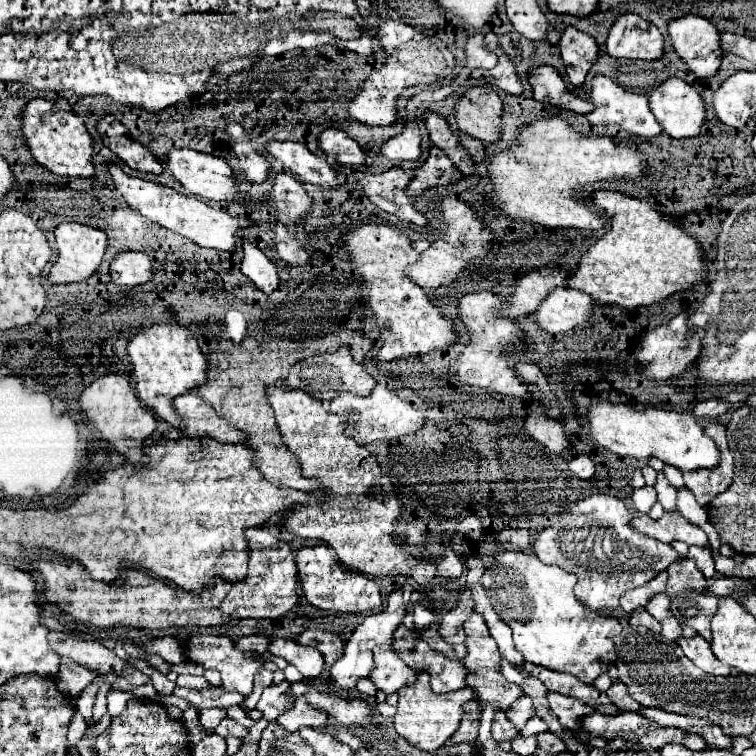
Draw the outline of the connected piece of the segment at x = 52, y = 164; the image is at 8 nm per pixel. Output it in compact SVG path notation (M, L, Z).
M33 99L23 111L23 133L31 155L51 173L67 177L95 177L93 139L85 129L83 119L73 113L67 99Z

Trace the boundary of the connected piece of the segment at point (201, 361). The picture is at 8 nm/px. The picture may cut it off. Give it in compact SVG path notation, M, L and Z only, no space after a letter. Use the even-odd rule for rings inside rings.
M157 323L145 331L139 331L137 337L129 341L127 353L131 357L137 397L149 405L163 421L179 427L179 415L169 411L171 399L207 383L207 357L201 353L195 337L189 333L189 329L179 327L177 323Z

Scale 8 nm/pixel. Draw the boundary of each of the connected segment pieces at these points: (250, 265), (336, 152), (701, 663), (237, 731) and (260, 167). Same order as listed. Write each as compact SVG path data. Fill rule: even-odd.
M245 241L243 243L243 263L241 263L241 273L247 275L257 289L261 289L263 293L271 293L279 287L279 273L273 261L269 261L259 249L257 245Z
M327 129L319 135L319 143L321 143L321 149L325 151L325 155L337 157L337 161L341 165L357 165L357 167L369 165L365 149L361 149L359 143L355 139L351 139L345 131Z
M695 635L691 639L681 637L677 645L683 649L685 657L689 657L699 669L703 669L709 675L729 675L729 667L723 667L719 659L713 655L709 643L701 639L701 635Z
M225 717L225 719L215 727L215 733L221 737L227 737L230 735L243 739L243 737L247 737L249 729L247 729L247 727L243 727L243 725L239 725L237 721L234 721L229 717Z
M235 143L233 145L233 151L235 151L235 161L237 161L237 167L243 169L241 173L253 181L253 183L263 183L269 173L271 173L271 163L265 161L263 155L259 155L257 151L253 151L251 147L247 145L241 145L241 143Z

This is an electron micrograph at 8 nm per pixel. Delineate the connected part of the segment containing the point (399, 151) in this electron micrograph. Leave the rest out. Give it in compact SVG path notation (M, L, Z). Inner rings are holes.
M409 123L409 125L405 127L405 133L397 135L397 139L391 139L391 141L387 141L387 143L381 147L381 153L383 153L383 149L385 149L385 157L387 157L387 159L419 161L419 157L421 157L421 129L419 129L417 125L413 125L413 123Z

